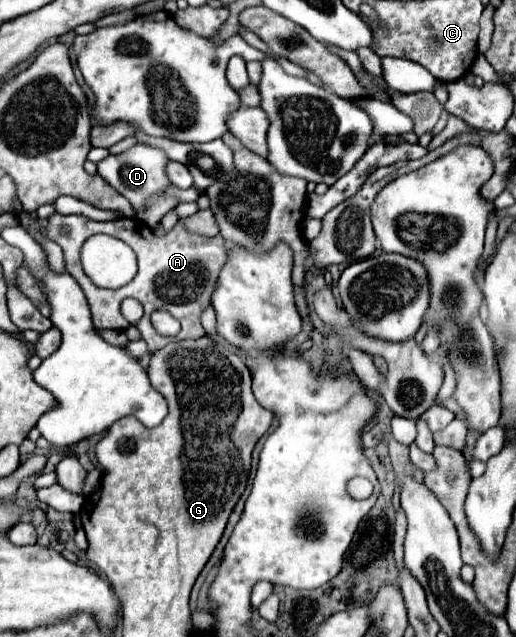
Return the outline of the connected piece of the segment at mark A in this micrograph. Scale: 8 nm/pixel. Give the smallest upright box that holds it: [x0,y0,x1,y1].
[47,213,227,351]

